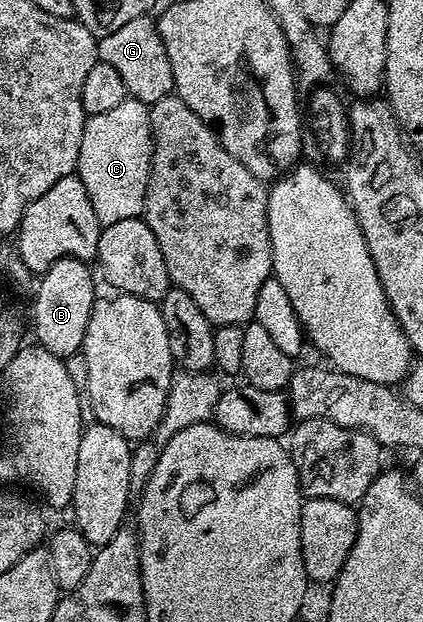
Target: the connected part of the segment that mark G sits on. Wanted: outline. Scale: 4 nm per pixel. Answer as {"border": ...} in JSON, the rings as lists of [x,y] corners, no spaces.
{"border":[[[152,17],[136,18],[123,24],[116,32],[97,39],[97,56],[115,68],[125,85],[128,97],[146,104],[163,100],[163,96],[174,93],[171,62],[167,60],[167,50],[157,31],[157,23]]]}

